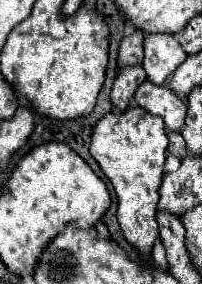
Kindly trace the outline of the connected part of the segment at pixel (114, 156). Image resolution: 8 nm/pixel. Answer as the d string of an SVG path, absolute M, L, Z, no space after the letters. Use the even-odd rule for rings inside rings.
M131 107L119 117L115 113L105 115L95 125L91 139L93 141L89 151L99 163L105 177L111 181L119 199L117 221L121 225L121 231L127 243L139 251L139 257L147 261L153 251L153 243L159 235L155 213L159 201L159 187L165 175L165 151L169 145L165 125L161 117L153 117L151 113L145 113L145 109Z

